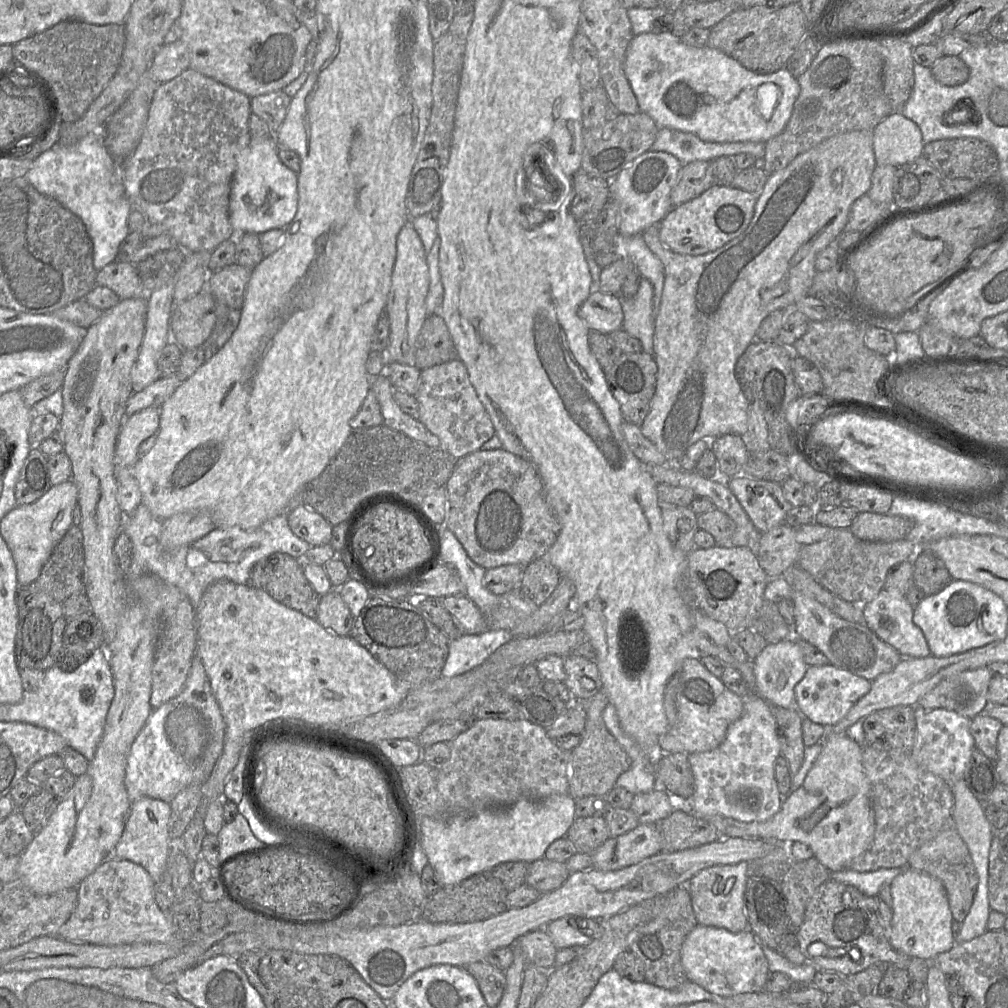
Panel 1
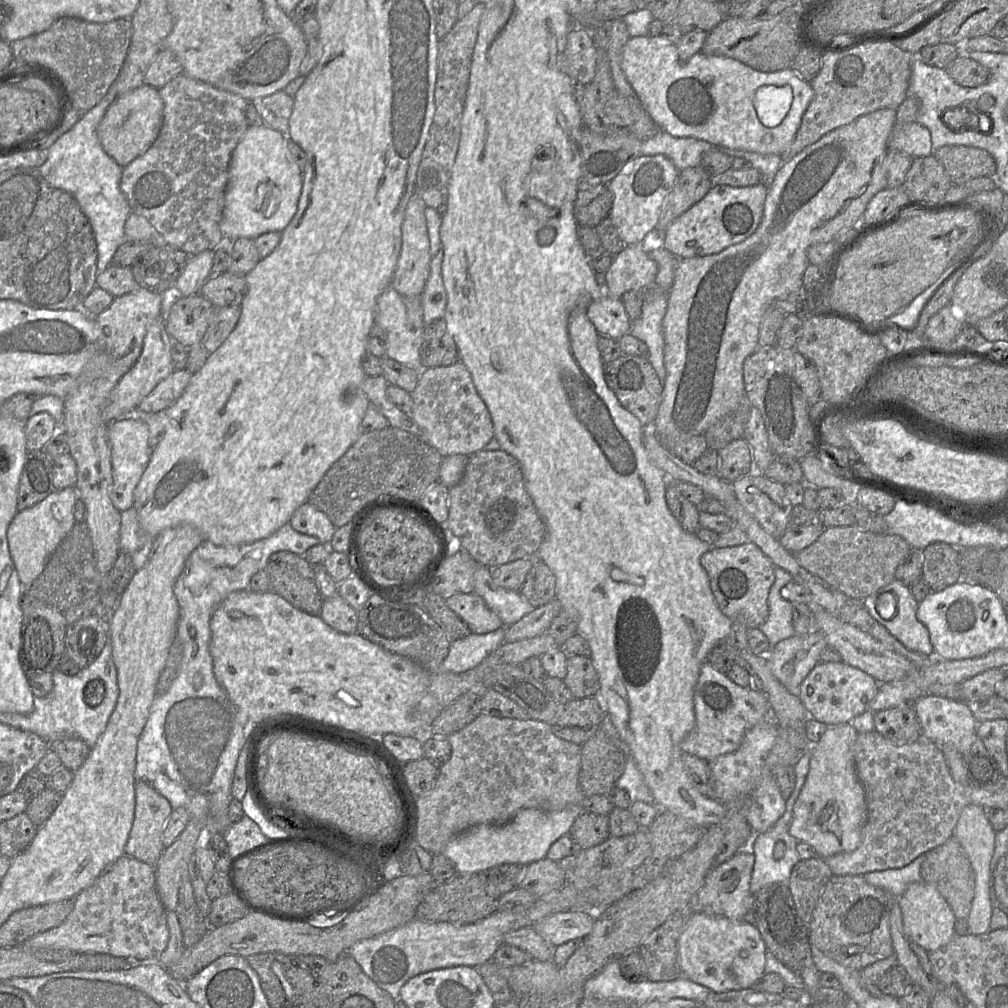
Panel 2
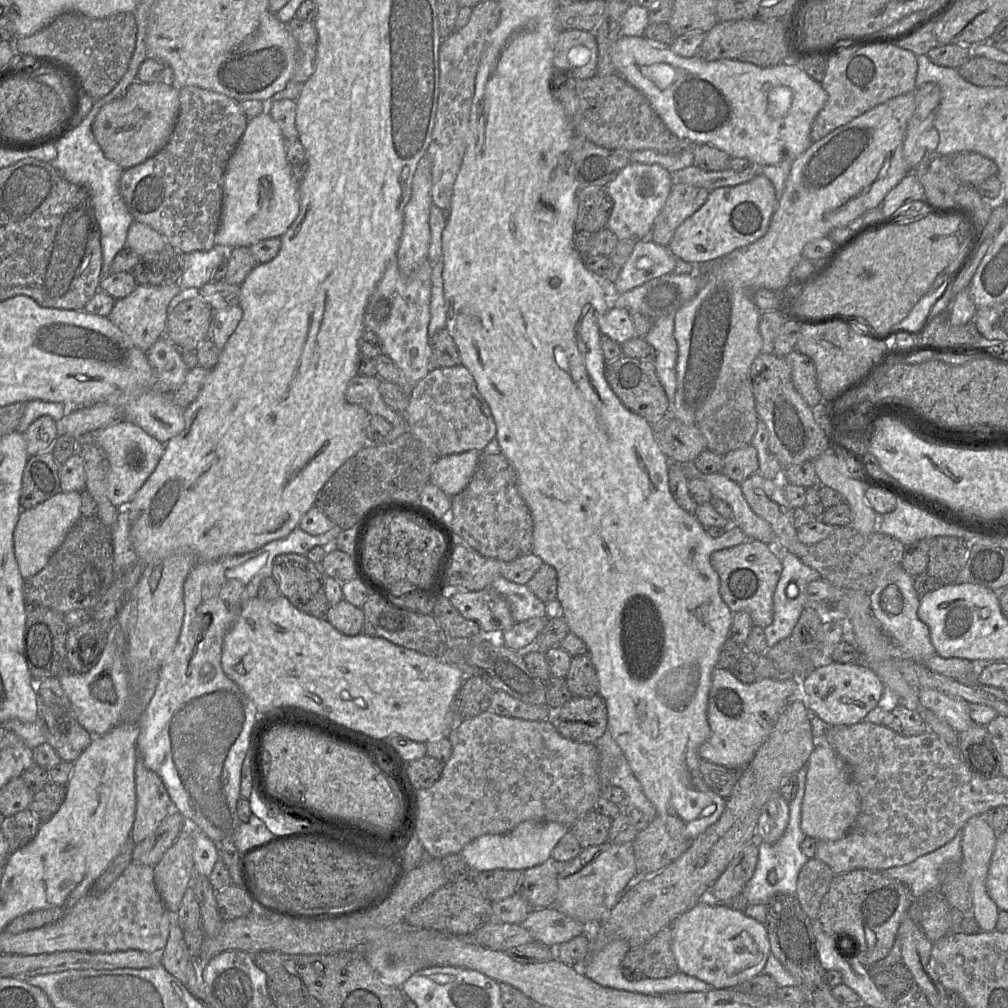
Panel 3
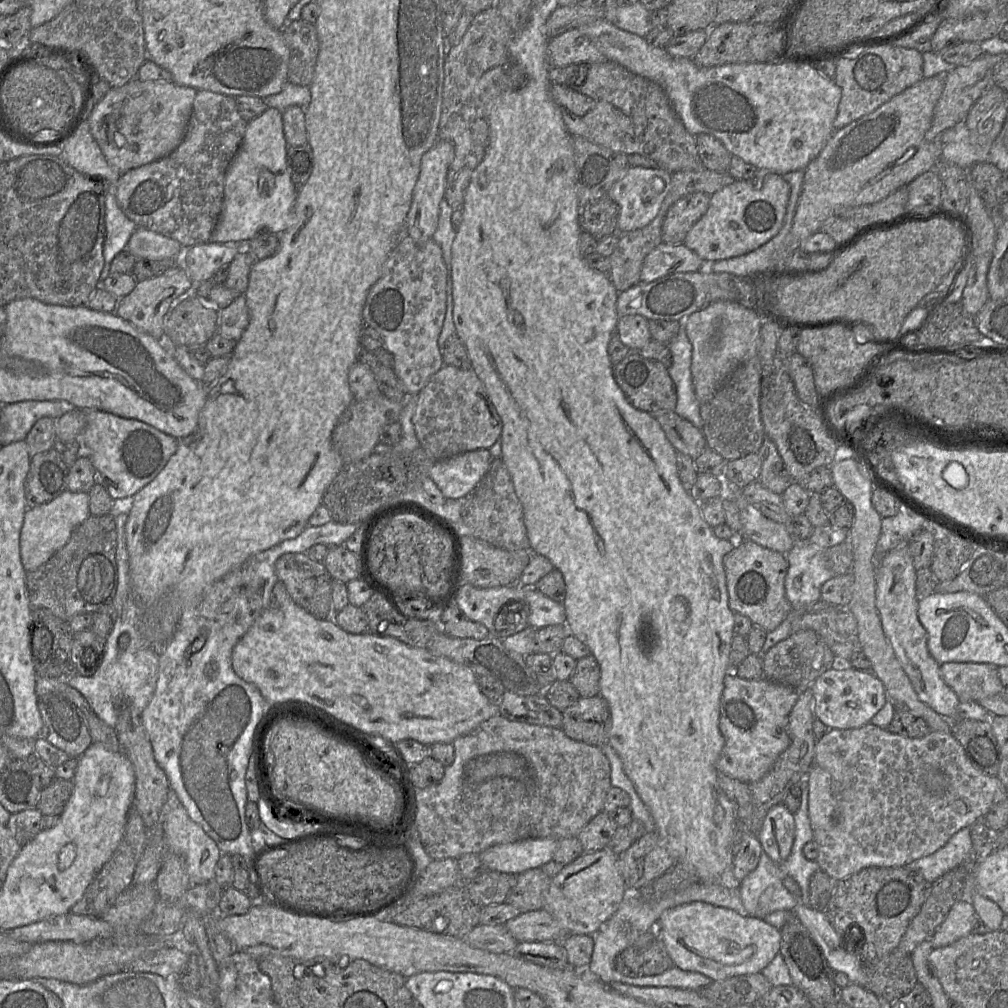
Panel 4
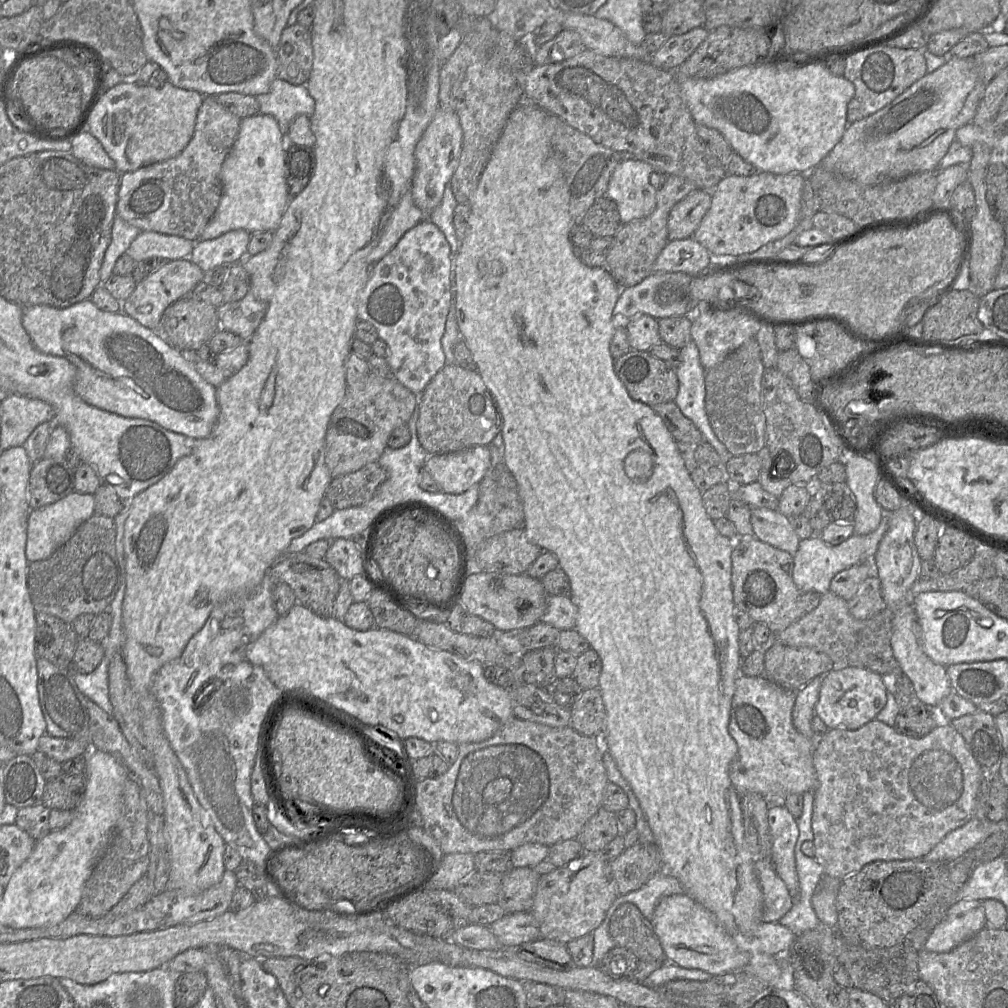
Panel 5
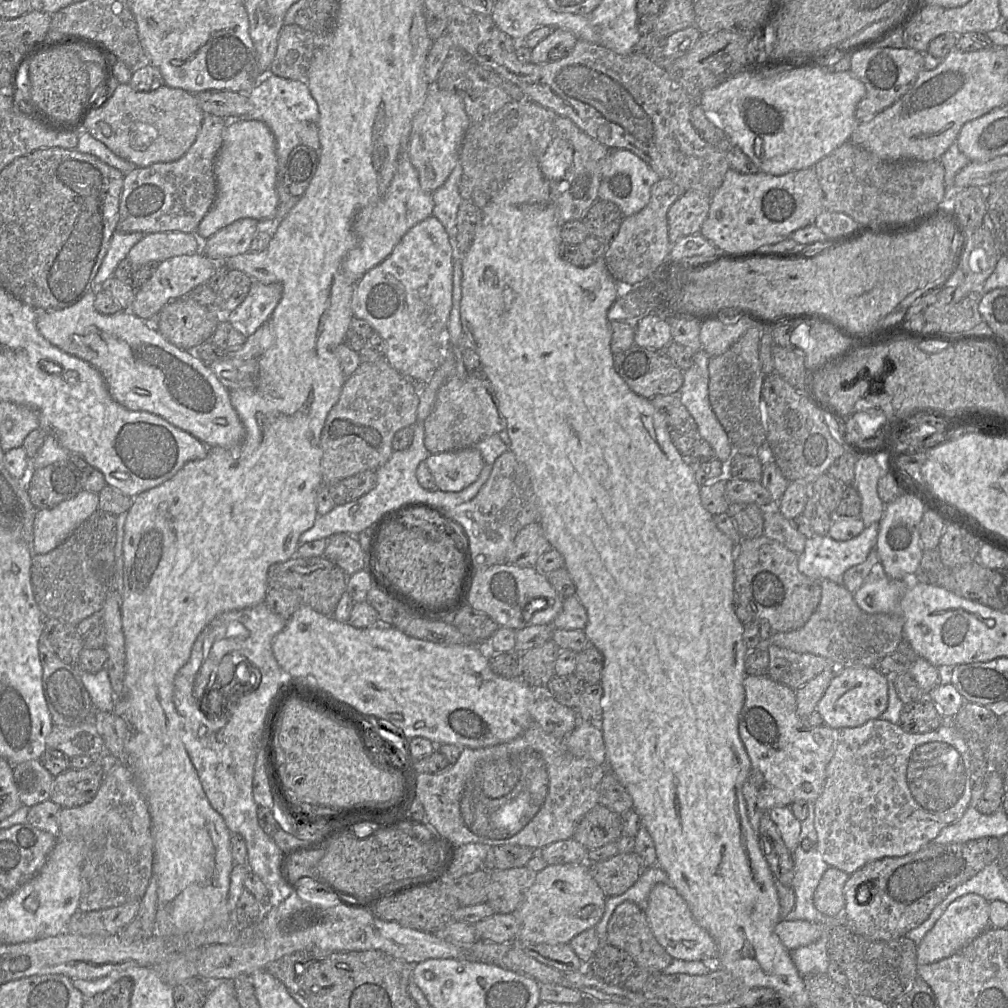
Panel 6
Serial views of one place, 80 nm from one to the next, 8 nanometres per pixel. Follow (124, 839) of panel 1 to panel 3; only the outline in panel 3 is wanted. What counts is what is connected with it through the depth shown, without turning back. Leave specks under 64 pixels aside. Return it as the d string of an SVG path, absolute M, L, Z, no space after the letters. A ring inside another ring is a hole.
M139 753L135 770L135 782L136 813L131 838L137 845L157 830L166 817L173 811L173 804L162 779L156 772L144 765L143 760L139 757Z

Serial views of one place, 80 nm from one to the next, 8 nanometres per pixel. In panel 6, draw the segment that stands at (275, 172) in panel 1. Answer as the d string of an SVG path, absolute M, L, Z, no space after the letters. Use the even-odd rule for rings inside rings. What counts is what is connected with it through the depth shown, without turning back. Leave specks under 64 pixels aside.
M227 120L223 143L214 162L217 195L194 234L205 241L220 229L242 218L270 222L278 206L276 190L278 161L275 138L269 127L258 120Z

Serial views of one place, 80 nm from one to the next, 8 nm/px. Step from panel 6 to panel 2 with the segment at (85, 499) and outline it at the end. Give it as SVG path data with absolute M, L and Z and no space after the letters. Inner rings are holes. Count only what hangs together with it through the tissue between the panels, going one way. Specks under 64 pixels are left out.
M76 487L55 490L32 507L18 510L7 529L11 559L23 586L38 578L50 557L76 524L74 507L78 500Z

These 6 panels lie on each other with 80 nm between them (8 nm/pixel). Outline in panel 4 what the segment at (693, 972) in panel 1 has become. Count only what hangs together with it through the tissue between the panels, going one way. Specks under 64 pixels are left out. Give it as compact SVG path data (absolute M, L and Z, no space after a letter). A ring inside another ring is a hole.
M694 901L665 910L657 923L657 937L664 942L674 966L685 971L699 972L713 981L761 972L779 954L781 943L780 929L763 919L742 916L732 909L703 901Z

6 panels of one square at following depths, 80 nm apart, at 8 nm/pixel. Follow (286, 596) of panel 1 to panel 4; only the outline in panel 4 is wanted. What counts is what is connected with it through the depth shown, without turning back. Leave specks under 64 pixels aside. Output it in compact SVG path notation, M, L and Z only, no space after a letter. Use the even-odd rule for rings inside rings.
M287 553L276 560L275 573L294 603L318 619L334 619L333 578L322 562L311 559L306 553Z

